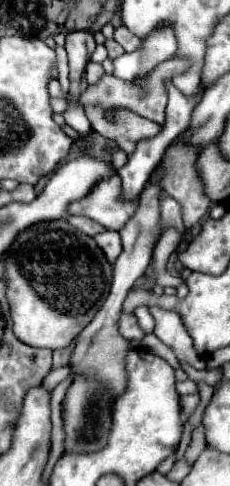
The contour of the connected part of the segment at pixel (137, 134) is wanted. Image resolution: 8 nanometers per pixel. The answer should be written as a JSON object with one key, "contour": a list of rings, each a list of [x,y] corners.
{"contour":[[[84,108],[92,128],[102,134],[104,138],[110,138],[114,140],[128,156],[134,152],[136,144],[140,140],[146,140],[146,138],[154,138],[162,126],[152,122],[152,120],[146,120],[130,110],[122,110],[122,114],[118,114],[118,122],[106,122],[106,110],[98,110],[98,108]]]}

